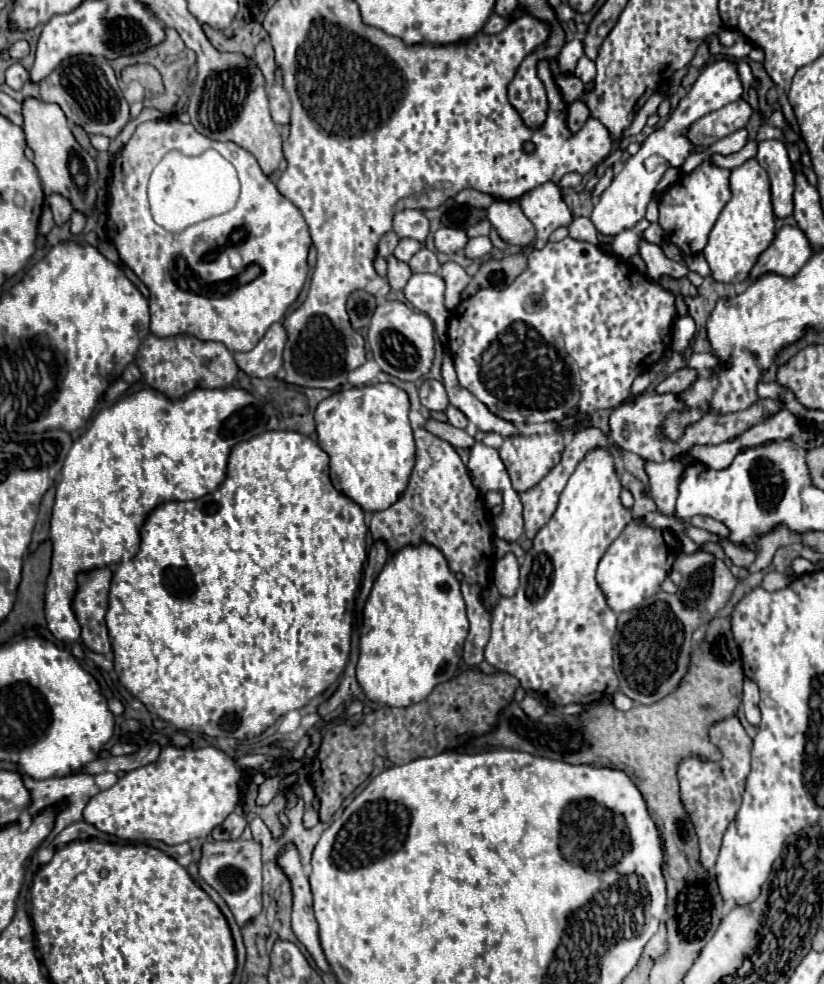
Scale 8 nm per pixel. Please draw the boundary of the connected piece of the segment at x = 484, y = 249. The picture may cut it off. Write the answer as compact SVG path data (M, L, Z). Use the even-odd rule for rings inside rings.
M474 237L466 243L464 255L468 259L484 259L490 251L492 251L492 243L490 243L488 237Z

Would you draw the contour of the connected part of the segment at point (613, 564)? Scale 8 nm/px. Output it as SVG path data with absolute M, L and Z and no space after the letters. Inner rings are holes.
M632 519L624 527L624 531L612 541L612 545L606 549L598 563L596 581L606 597L608 607L614 613L624 613L640 605L644 599L656 595L662 581L670 573L678 553L680 541L674 531L654 529L650 525L644 525L642 519Z

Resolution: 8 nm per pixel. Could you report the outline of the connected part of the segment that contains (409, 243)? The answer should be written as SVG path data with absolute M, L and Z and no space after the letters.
M400 239L398 247L394 249L394 255L400 259L400 261L410 261L410 257L420 251L422 243L416 241L416 239Z

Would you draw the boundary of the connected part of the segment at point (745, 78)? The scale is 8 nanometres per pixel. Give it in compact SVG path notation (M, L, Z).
M743 61L736 62L739 77L743 84L742 98L748 102L748 89L750 89L753 83L753 75L750 66Z

